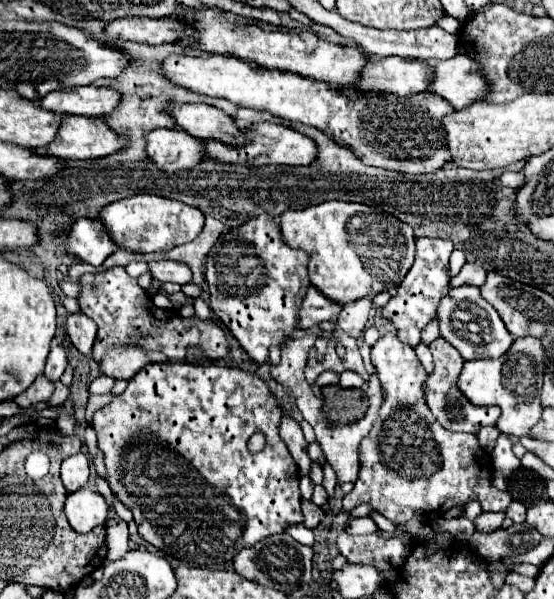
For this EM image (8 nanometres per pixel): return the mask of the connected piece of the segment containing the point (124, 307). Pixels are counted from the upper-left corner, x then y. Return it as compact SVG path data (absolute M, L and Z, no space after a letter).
M109 268L99 274L83 274L77 282L81 286L79 292L79 306L81 312L93 318L99 326L95 346L93 346L93 360L99 362L107 348L115 344L141 344L145 350L159 350L169 360L187 360L187 348L197 346L205 358L219 360L229 354L229 344L225 338L223 328L209 318L207 322L199 320L197 316L183 318L175 310L161 310L151 302L151 296L143 290L135 278L131 278L125 268Z

